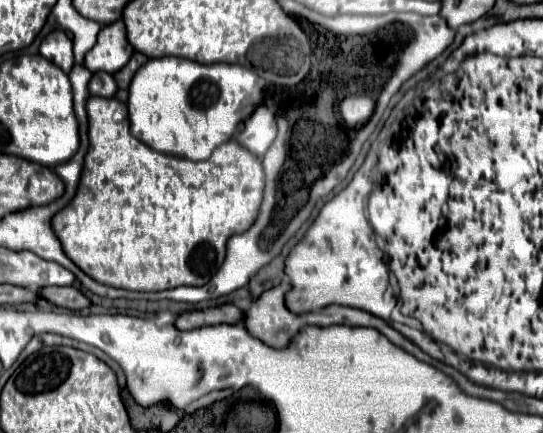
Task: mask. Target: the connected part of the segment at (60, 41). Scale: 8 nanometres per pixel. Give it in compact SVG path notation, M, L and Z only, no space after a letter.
M54 30L42 40L40 54L46 56L46 60L50 60L52 64L58 64L58 68L62 68L64 72L70 72L70 68L74 64L72 40L62 30Z

